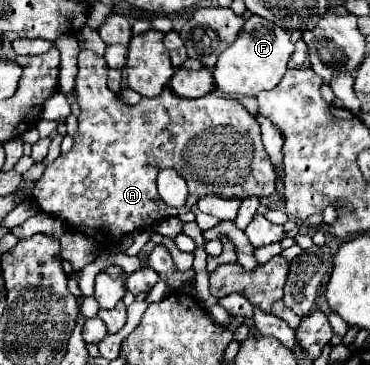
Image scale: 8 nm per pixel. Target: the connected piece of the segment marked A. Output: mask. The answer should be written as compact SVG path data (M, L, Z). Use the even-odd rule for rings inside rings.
M93 51L79 53L75 91L81 113L77 117L77 135L73 137L73 149L49 163L31 191L35 205L43 213L61 219L73 231L79 231L93 239L99 247L111 247L133 229L153 227L165 217L189 211L203 195L213 193L219 197L245 199L251 195L263 197L275 193L277 173L261 143L259 123L239 101L219 97L217 93L209 93L199 99L181 99L167 87L165 91L161 91L159 97L141 99L137 105L125 105L121 97L109 91L107 69L109 67L103 55L97 55ZM165 167L175 169L189 187L189 197L183 209L171 209L157 193L155 179L157 173Z

